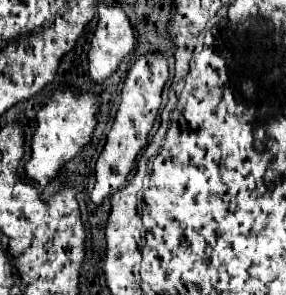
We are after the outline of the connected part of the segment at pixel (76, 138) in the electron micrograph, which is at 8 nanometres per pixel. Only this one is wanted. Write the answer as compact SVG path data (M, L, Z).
M54 91L44 109L38 111L36 131L32 135L32 155L26 163L26 175L38 185L46 187L50 179L58 173L58 169L76 157L80 149L90 141L92 131L96 127L96 111L98 103L92 95L72 95L72 91Z

